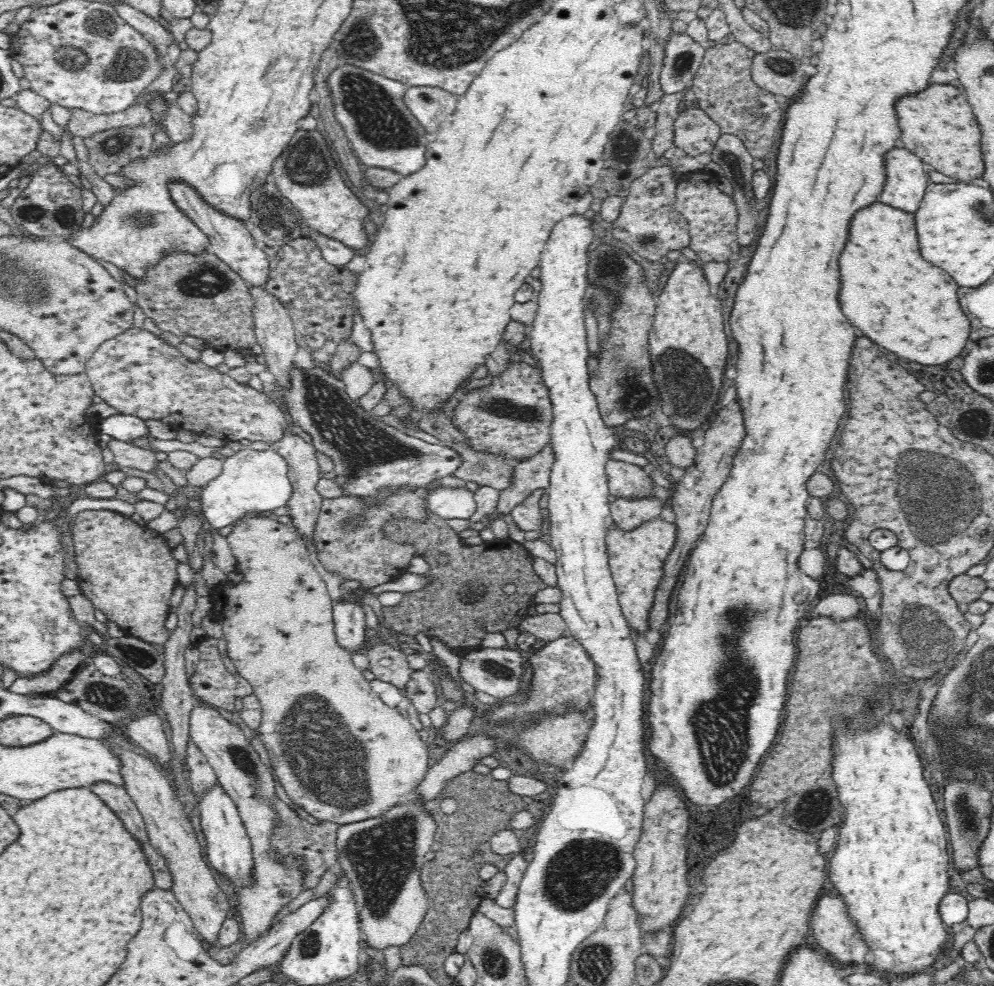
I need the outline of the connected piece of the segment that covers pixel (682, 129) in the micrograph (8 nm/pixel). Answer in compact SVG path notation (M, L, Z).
M689 107L674 123L674 143L690 156L710 154L721 134L719 124L700 108Z

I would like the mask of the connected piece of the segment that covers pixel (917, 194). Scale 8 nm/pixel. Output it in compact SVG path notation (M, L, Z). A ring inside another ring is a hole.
M894 147L884 152L886 182L878 201L900 211L916 212L930 183L924 171L924 161L904 147Z

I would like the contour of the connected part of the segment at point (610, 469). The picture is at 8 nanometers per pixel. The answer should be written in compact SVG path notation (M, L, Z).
M609 459L605 466L609 492L612 496L646 496L652 492L648 469L628 462Z

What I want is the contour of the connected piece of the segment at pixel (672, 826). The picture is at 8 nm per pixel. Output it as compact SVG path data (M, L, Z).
M658 782L647 802L644 804L643 828L640 840L636 843L633 856L636 868L632 876L632 904L639 914L639 927L643 934L654 934L656 930L662 930L666 926L672 926L682 908L688 900L688 863L686 859L686 832L688 832L688 820L690 811L686 810L684 800L678 796L678 790L674 790L668 784Z

